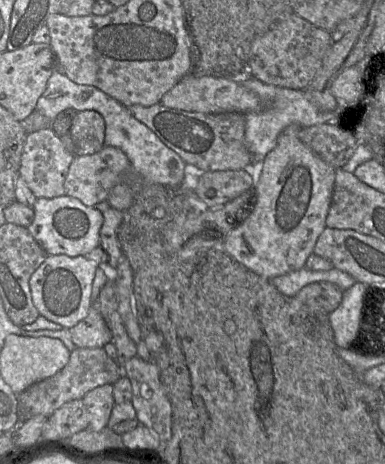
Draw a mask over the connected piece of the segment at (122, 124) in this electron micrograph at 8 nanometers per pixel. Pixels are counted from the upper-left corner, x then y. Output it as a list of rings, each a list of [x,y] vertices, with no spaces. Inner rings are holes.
[[[54,69],[48,80],[47,87],[36,104],[36,111],[50,120],[66,109],[76,111],[93,110],[98,112],[105,121],[104,146],[116,147],[128,157],[131,168],[123,174],[121,181],[112,188],[108,195],[110,205],[104,201],[96,205],[103,213],[109,208],[126,211],[134,202],[138,190],[147,184],[163,185],[170,189],[179,189],[184,178],[187,163],[168,146],[145,124],[138,121],[124,106],[103,91],[90,85],[81,85],[71,81],[64,73]]]

